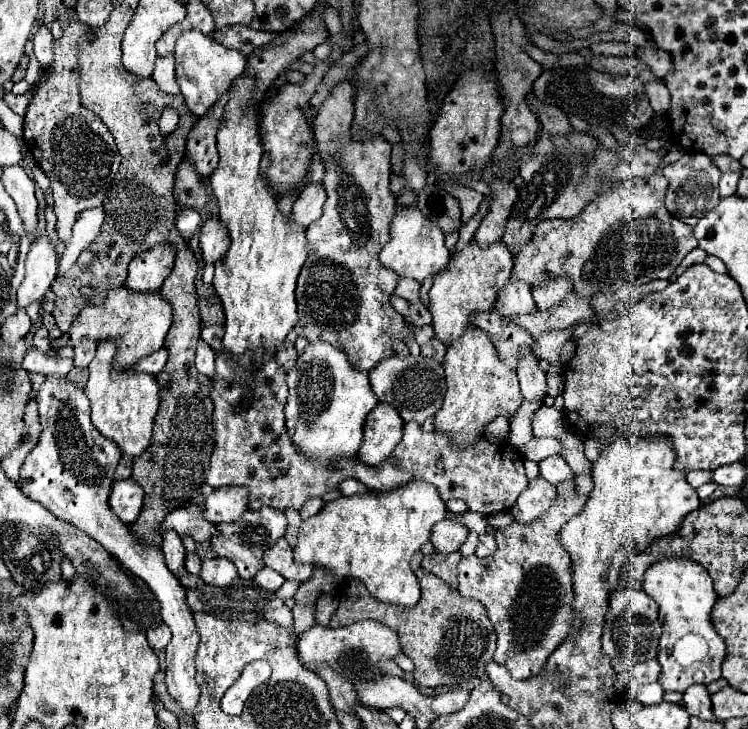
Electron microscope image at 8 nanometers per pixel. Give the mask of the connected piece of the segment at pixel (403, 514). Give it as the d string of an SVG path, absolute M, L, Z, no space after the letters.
M408 483L388 493L362 493L352 497L340 497L332 503L326 503L318 515L302 521L298 533L298 545L294 547L294 561L326 567L340 581L358 579L378 601L412 607L420 599L420 585L410 569L410 559L430 539L432 527L438 521L442 521L444 515L446 515L446 503L440 499L432 483Z

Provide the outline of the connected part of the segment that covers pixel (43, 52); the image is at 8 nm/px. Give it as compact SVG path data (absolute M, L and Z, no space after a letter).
M40 27L38 33L32 37L32 43L34 43L34 55L40 61L42 69L48 69L52 65L52 61L54 61L54 53L52 53L54 39L52 39L50 29Z

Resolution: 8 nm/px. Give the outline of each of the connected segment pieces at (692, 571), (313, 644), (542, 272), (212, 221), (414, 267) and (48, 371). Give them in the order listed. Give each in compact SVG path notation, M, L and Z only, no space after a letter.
M662 559L644 573L644 591L660 609L662 637L658 663L662 665L662 673L658 681L664 691L684 693L690 685L708 685L718 681L722 675L720 665L726 657L726 643L716 633L710 615L718 601L710 575L704 573L698 563L688 559Z
M358 621L348 627L338 627L338 629L314 625L298 637L298 657L302 663L308 663L308 665L326 663L328 667L332 667L336 673L340 673L344 679L352 683L374 681L382 677L378 663L382 659L394 659L400 653L402 649L400 649L398 635L390 627L378 621Z
M662 175L634 177L616 183L612 189L600 192L584 207L584 211L569 220L549 219L540 221L534 227L532 239L514 255L512 277L538 287L556 277L570 279L574 291L582 297L596 297L616 293L622 287L636 287L654 279L668 279L680 261L698 247L692 227L676 221L666 205L664 197L668 191L668 179Z
M210 215L200 227L200 249L204 263L216 263L226 255L228 249L228 231L220 227L218 217Z
M398 207L390 227L390 235L390 241L380 251L380 263L384 263L384 267L392 269L400 277L410 277L422 283L426 277L432 277L446 269L450 261L450 251L444 247L444 233L434 221L424 217L420 209Z
M32 349L26 353L22 367L26 371L36 371L46 377L66 377L68 371L72 369L72 359L60 359L60 357L50 357L42 355L38 349Z

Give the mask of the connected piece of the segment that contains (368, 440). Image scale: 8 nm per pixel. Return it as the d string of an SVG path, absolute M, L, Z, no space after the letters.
M378 403L366 417L364 443L358 451L358 459L370 467L380 465L400 443L402 427L404 421L398 411L388 403Z

